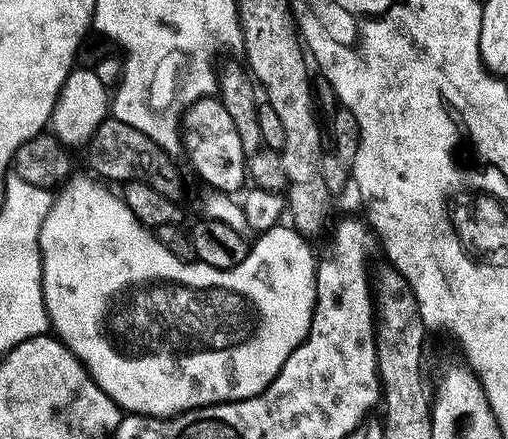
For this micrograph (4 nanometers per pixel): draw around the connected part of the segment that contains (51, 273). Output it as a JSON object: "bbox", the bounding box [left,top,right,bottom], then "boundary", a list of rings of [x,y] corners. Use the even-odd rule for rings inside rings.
{"bbox":[39,178,318,418],"boundary":[[[93,178],[87,184],[77,184],[73,179],[70,179],[56,193],[53,206],[47,214],[47,218],[43,222],[43,226],[39,232],[39,244],[41,246],[41,289],[43,290],[51,328],[57,339],[62,340],[78,356],[83,362],[83,366],[91,374],[91,378],[95,378],[95,382],[99,387],[120,408],[126,413],[135,416],[159,416],[164,418],[193,408],[193,380],[266,380],[268,383],[272,382],[279,374],[283,362],[287,362],[287,358],[291,358],[291,354],[303,343],[311,330],[311,318],[313,317],[313,307],[315,306],[315,298],[317,297],[318,257],[315,255],[315,248],[313,252],[312,246],[309,245],[311,244],[310,241],[292,226],[286,226],[286,228],[278,226],[268,228],[268,230],[260,233],[254,239],[257,241],[252,241],[249,253],[243,258],[243,262],[237,264],[239,270],[235,270],[234,268],[216,268],[215,266],[207,266],[200,262],[180,260],[171,250],[156,240],[154,233],[150,229],[144,228],[137,221],[135,214],[131,214],[131,210],[126,206],[124,199],[118,193],[116,196],[109,188],[112,187],[106,186],[104,183],[98,182]],[[147,278],[173,278],[173,280],[181,280],[181,282],[195,284],[195,286],[223,284],[223,286],[231,286],[231,288],[237,288],[237,290],[245,290],[245,292],[251,292],[251,296],[257,300],[257,304],[263,310],[263,316],[105,316],[109,294],[117,292],[119,288],[123,288],[123,286],[127,286],[131,282],[141,282],[141,280],[147,280]]]}

